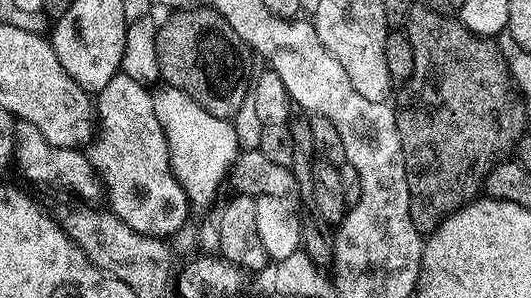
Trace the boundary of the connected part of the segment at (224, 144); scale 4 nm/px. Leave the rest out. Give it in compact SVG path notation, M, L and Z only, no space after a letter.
M162 87L162 90L154 93L154 110L168 139L170 162L174 167L174 174L184 187L186 196L195 206L208 204L213 199L218 184L221 181L223 184L224 178L230 172L230 166L233 165L240 152L233 124L225 117L212 115L212 111L204 111L204 107L200 107L200 103L196 103L196 99L184 95L184 91L169 87Z

